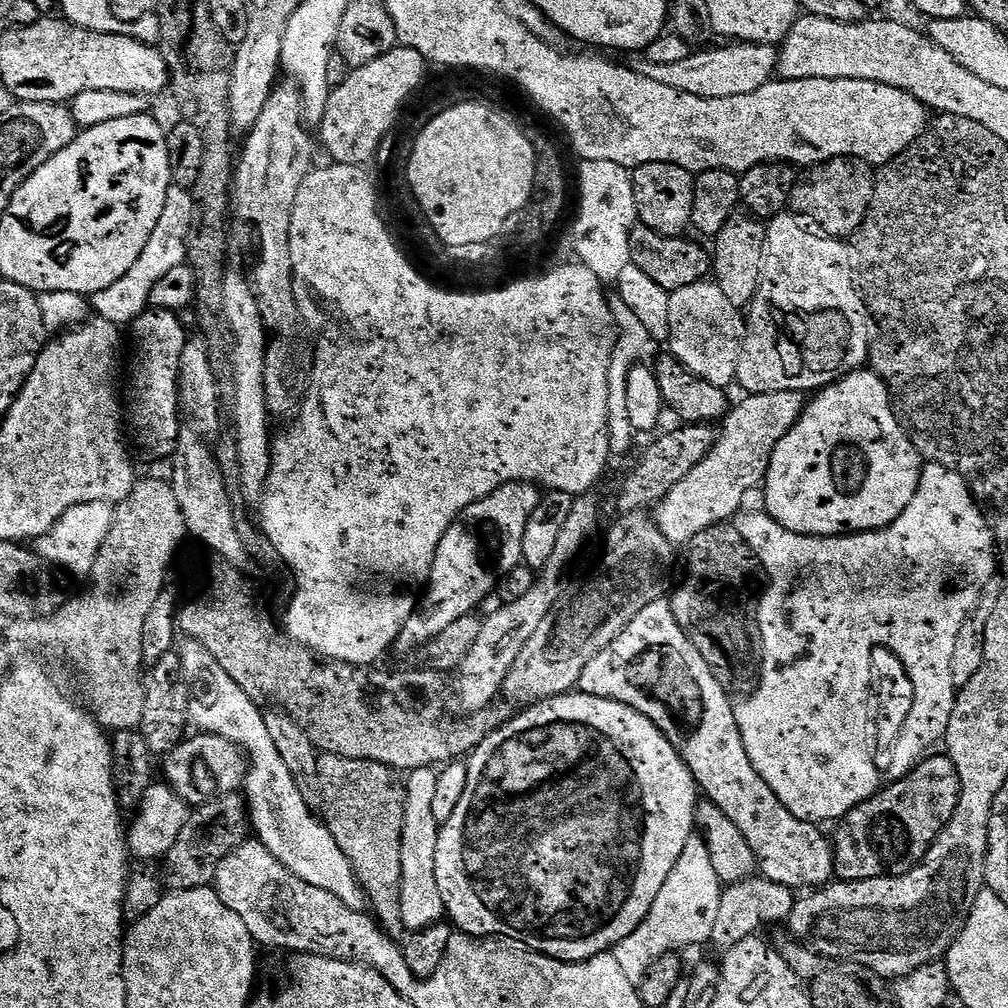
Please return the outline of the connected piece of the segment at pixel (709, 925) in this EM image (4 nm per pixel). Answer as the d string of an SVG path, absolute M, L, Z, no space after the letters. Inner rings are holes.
M694 834L689 838L686 850L682 850L682 858L678 858L674 870L670 870L670 878L666 878L666 886L662 886L658 898L654 898L654 906L648 917L641 922L638 930L634 930L634 934L630 934L630 938L622 938L622 942L614 949L614 955L618 958L626 978L630 978L633 982L640 982L650 970L651 964L663 955L683 950L682 948L688 948L691 944L707 945L712 939L714 922L718 919L721 891L722 885L718 874L714 874L714 862L710 858L704 837Z

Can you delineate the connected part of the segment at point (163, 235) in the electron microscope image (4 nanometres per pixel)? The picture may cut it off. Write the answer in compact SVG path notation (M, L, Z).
M176 185L169 187L158 226L154 226L154 230L151 231L150 240L146 242L142 254L122 278L114 282L112 286L108 286L106 290L96 292L90 298L90 306L95 315L111 324L128 326L141 313L147 311L150 290L154 288L155 282L158 282L167 271L174 270L175 266L187 261L186 237L190 223L193 222L193 216L194 202L191 191Z

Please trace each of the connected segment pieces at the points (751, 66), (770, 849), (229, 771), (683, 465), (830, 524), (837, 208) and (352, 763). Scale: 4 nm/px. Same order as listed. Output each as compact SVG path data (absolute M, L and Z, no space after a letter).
M732 42L728 48L712 48L709 52L693 51L684 57L682 62L670 65L648 64L646 74L654 78L654 82L662 82L662 86L674 86L674 90L682 90L686 94L698 94L698 98L734 98L734 94L750 94L773 79L776 70L777 49L771 44L746 44Z
M655 607L642 610L642 614L638 614L638 618L634 618L634 622L630 622L630 626L626 626L626 630L618 634L618 638L614 638L614 642L610 642L602 654L598 654L598 658L591 660L590 666L582 670L579 691L598 698L618 700L638 710L675 743L680 749L680 756L694 774L699 791L714 806L718 806L718 810L722 810L722 814L726 814L726 818L730 818L730 822L742 830L746 842L750 842L750 850L754 850L758 872L763 879L778 882L793 890L825 887L833 879L836 870L833 841L829 837L827 840L817 825L794 818L794 814L782 806L778 794L774 794L758 770L754 770L754 762L750 762L750 754L746 754L746 746L738 730L733 701L728 701L729 689L721 684L706 658L698 654L694 642L684 633L680 619L671 610L656 611Z
M213 732L195 735L189 735L181 740L174 751L163 757L165 776L163 779L168 787L173 788L189 806L205 804L215 796L240 792L248 773L244 749L226 738L215 736Z
M679 425L654 441L640 456L640 461L628 472L620 484L620 497L616 504L621 513L648 510L657 505L682 480L698 466L716 444L717 431L713 425Z
M857 370L819 389L805 403L798 422L778 442L762 485L765 509L786 530L800 535L874 532L892 524L910 506L910 498L920 485L921 471L922 458L892 409L892 395L884 379L877 372Z
M841 158L828 160L805 171L792 187L790 208L795 215L811 222L821 233L837 238L848 238L857 232L874 198L876 172L865 160Z
M326 752L319 757L317 764L324 803L323 822L330 834L334 834L334 842L338 842L342 854L350 858L367 899L376 907L374 916L380 927L389 936L399 937L399 932L405 931L400 901L400 839L404 825L405 785L393 769L378 762L342 758Z

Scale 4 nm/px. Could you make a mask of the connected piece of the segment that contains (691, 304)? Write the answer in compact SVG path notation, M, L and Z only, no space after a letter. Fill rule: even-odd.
M701 282L682 286L669 298L669 336L671 355L685 364L698 378L722 389L729 387L736 378L738 358L744 349L746 320L741 309L726 299L726 294L715 282Z

